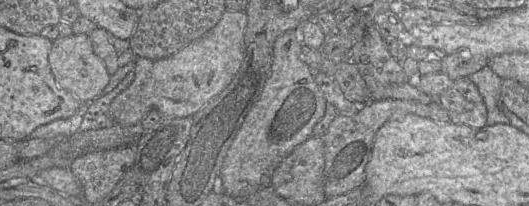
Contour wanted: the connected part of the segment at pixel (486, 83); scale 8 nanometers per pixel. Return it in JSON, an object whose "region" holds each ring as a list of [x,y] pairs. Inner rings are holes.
{"region":[[[489,66],[468,77],[478,88],[487,108],[486,125],[508,124],[508,118],[500,109],[500,92],[502,78]]]}

